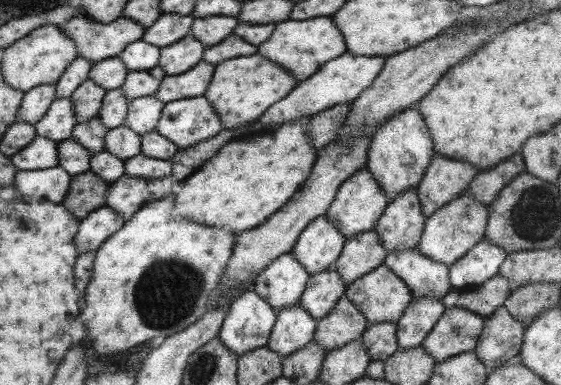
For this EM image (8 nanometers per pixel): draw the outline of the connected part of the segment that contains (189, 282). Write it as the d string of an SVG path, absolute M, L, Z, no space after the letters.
M166 196L141 207L95 250L85 309L81 311L79 319L85 327L89 349L99 357L121 353L151 337L161 335L166 338L179 333L199 317L203 317L209 295L222 279L225 264L233 252L235 233L221 231L215 225L195 225L193 222L171 217L172 204L173 197L169 199Z

